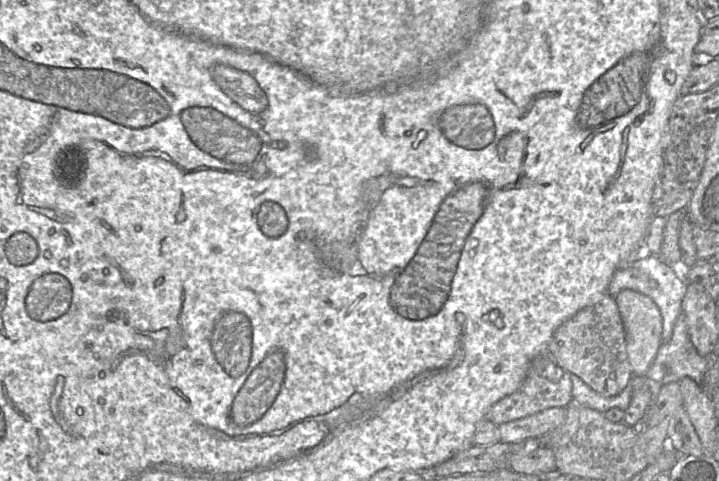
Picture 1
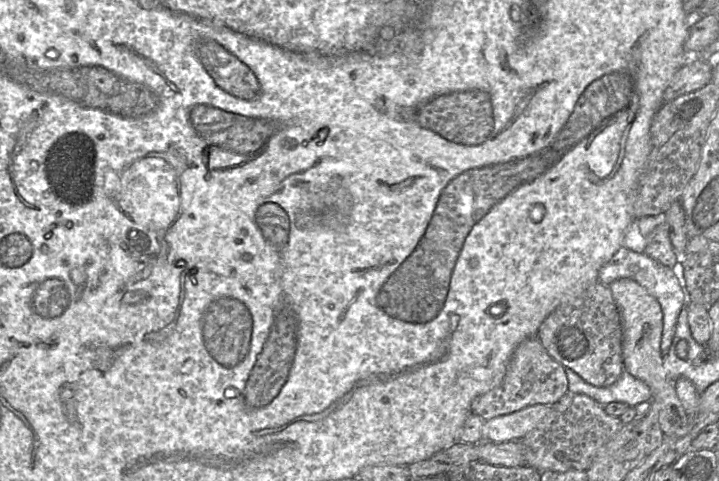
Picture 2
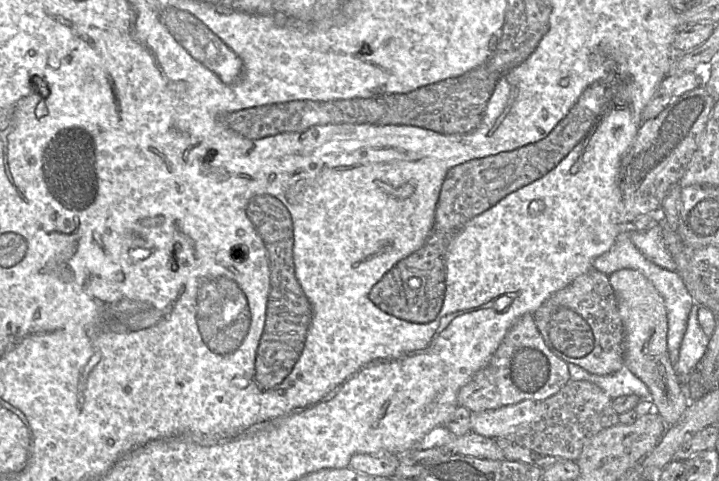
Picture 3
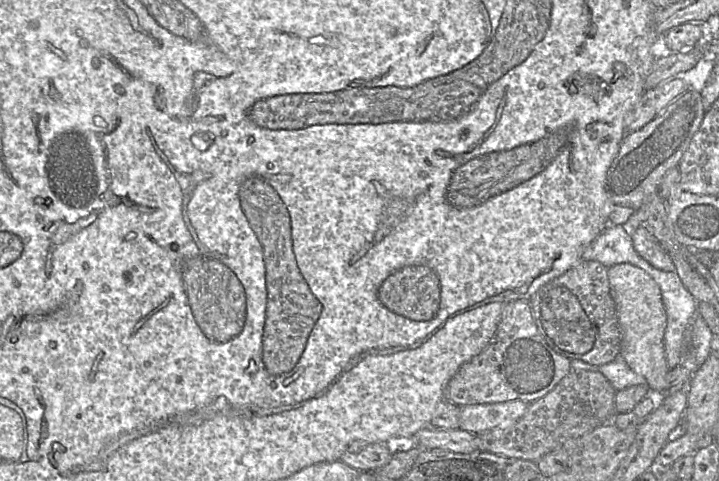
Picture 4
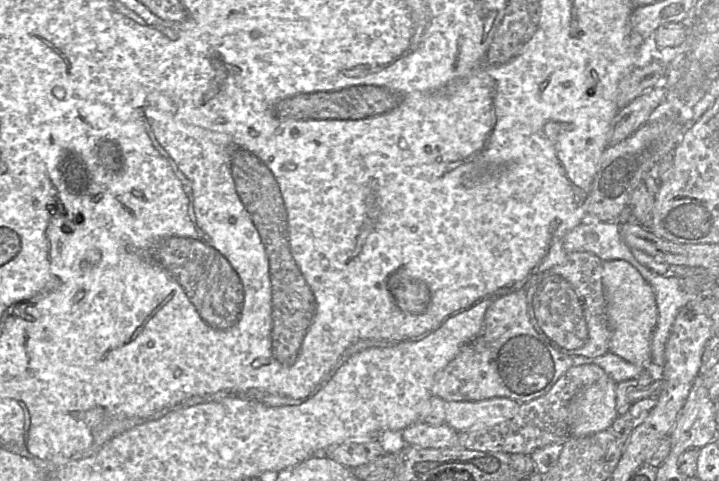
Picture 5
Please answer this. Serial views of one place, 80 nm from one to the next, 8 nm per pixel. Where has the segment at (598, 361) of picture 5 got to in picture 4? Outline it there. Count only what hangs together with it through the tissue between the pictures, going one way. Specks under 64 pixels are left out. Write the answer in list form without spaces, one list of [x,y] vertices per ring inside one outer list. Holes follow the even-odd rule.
[[[619,355],[612,362],[601,366],[591,365],[577,359],[573,359],[570,362],[570,370],[588,370],[600,372],[608,379],[616,391],[623,390],[634,385],[647,384],[646,379],[634,372],[627,365],[626,361],[621,355]]]

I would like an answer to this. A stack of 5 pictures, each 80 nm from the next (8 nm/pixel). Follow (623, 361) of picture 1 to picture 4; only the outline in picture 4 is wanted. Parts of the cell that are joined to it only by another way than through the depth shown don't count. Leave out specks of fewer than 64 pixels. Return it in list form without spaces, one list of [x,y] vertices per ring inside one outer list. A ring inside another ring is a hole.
[[[582,259],[562,275],[540,287],[529,304],[538,330],[558,354],[601,366],[621,352],[622,332],[611,294],[607,267]]]

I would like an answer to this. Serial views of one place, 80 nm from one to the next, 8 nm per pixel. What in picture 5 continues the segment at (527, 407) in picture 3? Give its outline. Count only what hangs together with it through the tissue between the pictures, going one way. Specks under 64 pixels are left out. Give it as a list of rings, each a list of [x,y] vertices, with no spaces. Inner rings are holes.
[[[506,397],[479,401],[445,401],[446,423],[457,432],[499,424],[512,418],[520,403]]]

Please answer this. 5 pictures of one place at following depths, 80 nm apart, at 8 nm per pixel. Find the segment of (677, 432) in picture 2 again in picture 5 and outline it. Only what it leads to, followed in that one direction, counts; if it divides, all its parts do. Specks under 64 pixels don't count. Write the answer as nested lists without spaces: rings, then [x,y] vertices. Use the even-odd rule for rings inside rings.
[[[625,260],[603,261],[603,287],[610,328],[609,351],[627,362],[647,369],[653,379],[662,379],[662,369],[651,364],[652,336],[658,319],[654,291],[637,269]]]

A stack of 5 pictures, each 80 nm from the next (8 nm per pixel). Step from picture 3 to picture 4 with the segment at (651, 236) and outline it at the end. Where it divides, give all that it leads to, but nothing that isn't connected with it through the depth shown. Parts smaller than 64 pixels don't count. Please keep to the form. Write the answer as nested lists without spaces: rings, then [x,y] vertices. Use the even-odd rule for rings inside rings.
[[[644,225],[631,231],[630,235],[634,249],[649,264],[665,272],[675,271],[669,255]]]

